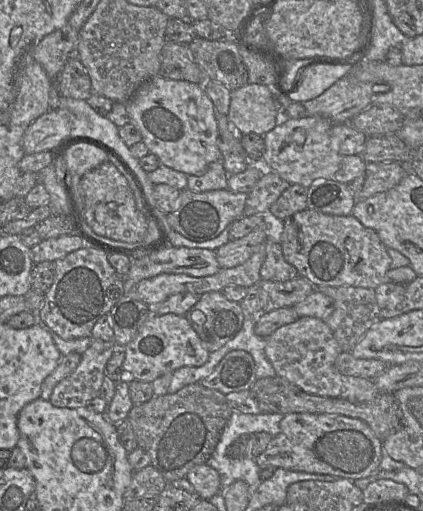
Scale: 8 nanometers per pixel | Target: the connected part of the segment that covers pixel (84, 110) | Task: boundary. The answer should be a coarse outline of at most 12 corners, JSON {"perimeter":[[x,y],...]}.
{"perimeter":[[60,96],[52,108],[75,115],[68,138],[92,138],[131,168],[155,207],[154,184],[119,136],[119,127],[86,100]]}

